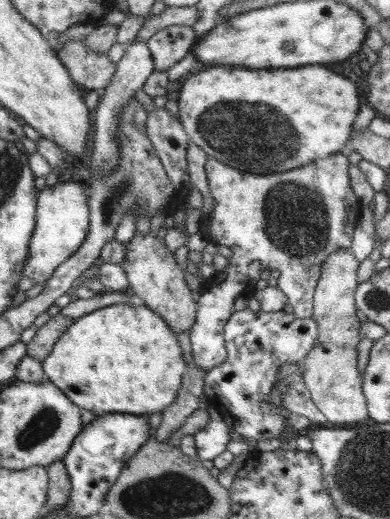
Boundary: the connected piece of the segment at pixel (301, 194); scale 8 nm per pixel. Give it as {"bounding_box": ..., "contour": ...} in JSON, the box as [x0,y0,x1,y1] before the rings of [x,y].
{"bounding_box":[189,154,363,372],"contour":[[[335,154],[334,156],[329,156],[325,160],[319,160],[311,162],[310,164],[305,164],[303,167],[295,168],[295,170],[288,170],[281,172],[281,174],[271,174],[269,175],[256,175],[255,173],[243,172],[237,168],[231,168],[208,157],[205,164],[205,172],[208,178],[208,185],[212,198],[215,201],[213,211],[206,215],[206,220],[204,225],[200,227],[200,236],[209,243],[214,243],[215,245],[227,246],[233,255],[228,258],[227,267],[223,272],[215,273],[212,277],[203,280],[200,289],[197,302],[197,315],[195,315],[195,323],[191,325],[189,329],[189,338],[191,342],[191,352],[193,353],[192,362],[195,365],[199,365],[201,369],[210,372],[213,367],[219,366],[222,362],[225,362],[227,358],[227,349],[224,340],[224,326],[229,317],[235,310],[237,306],[235,302],[240,297],[242,293],[251,293],[254,290],[254,285],[260,279],[261,271],[265,269],[279,270],[280,276],[278,278],[278,288],[286,295],[287,301],[294,308],[294,315],[299,318],[309,318],[313,314],[313,301],[314,301],[314,291],[317,286],[317,281],[319,281],[319,275],[321,275],[321,267],[323,267],[323,262],[327,259],[327,255],[331,255],[333,251],[337,249],[347,249],[351,250],[351,242],[353,240],[353,230],[355,230],[355,225],[358,222],[358,217],[360,216],[360,211],[363,208],[363,204],[360,202],[357,195],[353,192],[350,184],[349,178],[349,167],[351,166],[348,158],[343,156],[343,154]]]}

